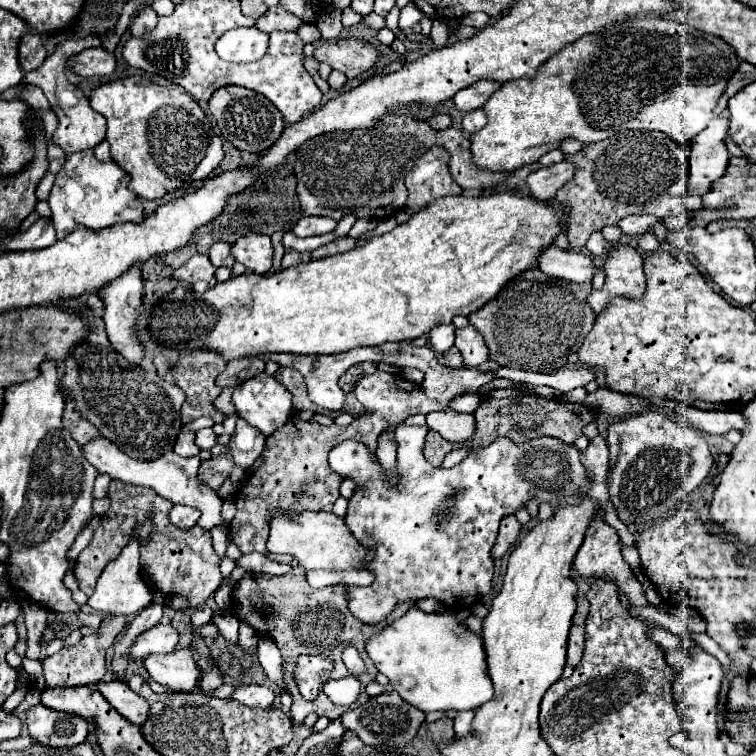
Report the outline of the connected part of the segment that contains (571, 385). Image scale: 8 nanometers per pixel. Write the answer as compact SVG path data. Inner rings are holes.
M502 367L502 369L496 369L496 375L506 377L510 381L518 381L518 383L532 383L534 387L548 385L562 393L568 393L576 387L584 387L596 379L594 371L590 369L560 369L556 373L530 373L530 371Z

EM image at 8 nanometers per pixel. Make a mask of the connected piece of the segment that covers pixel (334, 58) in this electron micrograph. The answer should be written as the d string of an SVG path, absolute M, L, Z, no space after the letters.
M339 38L318 45L314 57L320 63L328 63L332 69L342 71L348 79L356 79L378 63L380 51L366 41Z

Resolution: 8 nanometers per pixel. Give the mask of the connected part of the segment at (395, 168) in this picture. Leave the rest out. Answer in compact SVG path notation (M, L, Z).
M392 115L384 117L374 127L334 131L312 137L296 149L294 177L298 181L296 193L300 199L302 215L324 215L338 221L346 213L370 219L396 215L406 205L408 197L404 175L412 169L414 161L432 145L442 145L450 151L450 171L462 189L494 189L510 175L504 171L492 173L488 169L474 167L470 137L466 137L464 131L448 127L438 133L426 121L408 115Z

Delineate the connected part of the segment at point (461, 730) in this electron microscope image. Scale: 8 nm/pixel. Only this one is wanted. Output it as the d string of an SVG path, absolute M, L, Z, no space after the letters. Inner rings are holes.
M458 711L454 719L454 729L458 737L466 737L468 733L472 733L472 717L474 717L474 711Z

